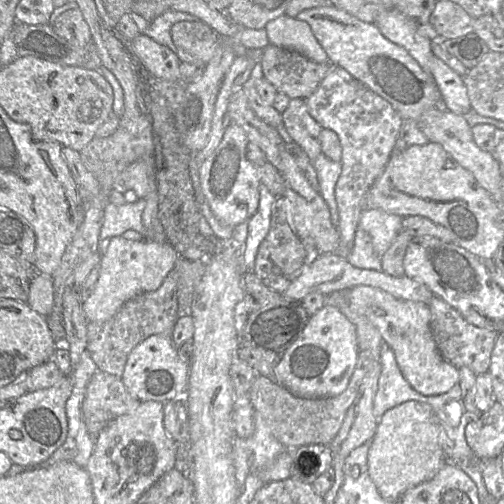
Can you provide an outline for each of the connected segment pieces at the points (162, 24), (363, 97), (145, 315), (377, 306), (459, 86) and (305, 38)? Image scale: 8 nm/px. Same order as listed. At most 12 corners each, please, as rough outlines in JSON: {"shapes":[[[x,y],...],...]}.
{"shapes":[[[166,11],[151,23],[137,13],[130,15],[140,33],[167,46],[176,55],[173,25],[199,21],[193,15]],[[339,66],[305,101],[342,147],[335,187],[347,258],[403,118]],[[172,269],[156,290],[88,322],[98,370],[121,377],[131,350],[171,336],[178,318]],[[367,285],[347,291],[417,392],[459,383],[428,304]],[[435,55],[430,74],[443,108],[466,115],[471,104],[463,77]],[[286,15],[269,21],[270,45],[316,63],[329,61],[308,23]]]}

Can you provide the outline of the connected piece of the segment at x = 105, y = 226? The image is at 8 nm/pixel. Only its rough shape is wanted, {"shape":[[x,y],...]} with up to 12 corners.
{"shape":[[145,199],[120,206],[106,202],[101,244],[114,236],[144,239]]}

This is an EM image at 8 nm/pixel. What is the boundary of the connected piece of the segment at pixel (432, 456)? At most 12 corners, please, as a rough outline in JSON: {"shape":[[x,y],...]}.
{"shape":[[433,408],[383,414],[368,467],[384,499],[447,463]]}

